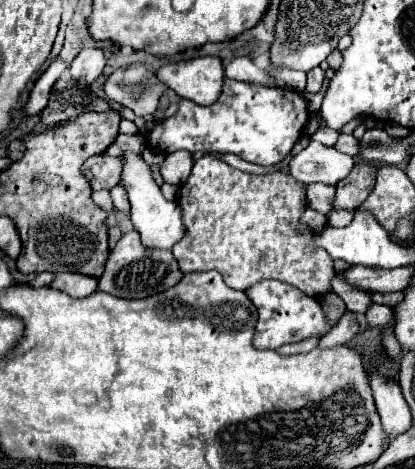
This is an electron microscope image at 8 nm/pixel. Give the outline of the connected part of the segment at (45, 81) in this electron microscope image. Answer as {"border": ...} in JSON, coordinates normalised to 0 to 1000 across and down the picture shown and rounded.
{"border":[[[135,126],[135,130],[120,134],[120,143],[111,151],[101,151],[101,160],[87,168],[87,177],[82,177],[82,186],[72,194],[72,207],[67,207],[63,224],[53,228],[53,237],[63,245],[92,245],[111,228],[120,190],[145,168],[145,160],[159,151],[159,143],[164,143],[164,134]]]}

